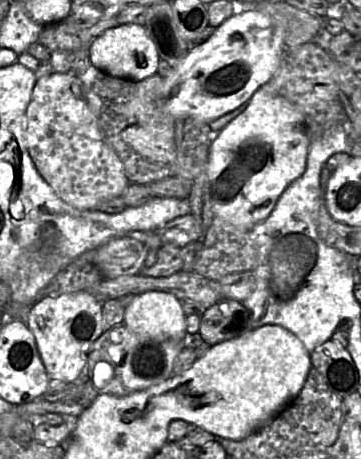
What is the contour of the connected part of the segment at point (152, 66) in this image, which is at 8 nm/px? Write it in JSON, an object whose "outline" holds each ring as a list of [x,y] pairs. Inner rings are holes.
{"outline":[[[136,23],[118,24],[94,38],[88,47],[88,55],[93,66],[112,76],[141,81],[157,73],[159,54],[155,43],[144,26]]]}

